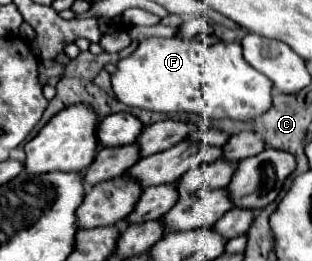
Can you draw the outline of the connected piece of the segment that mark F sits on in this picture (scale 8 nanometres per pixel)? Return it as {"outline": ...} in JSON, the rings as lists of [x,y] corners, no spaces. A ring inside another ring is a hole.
{"outline":[[[147,38],[139,44],[139,48],[117,62],[117,72],[111,74],[111,86],[113,86],[113,92],[117,96],[119,102],[127,104],[127,106],[135,106],[135,108],[145,108],[145,110],[153,110],[153,112],[191,112],[191,114],[199,114],[207,120],[223,120],[223,118],[231,118],[231,120],[253,120],[255,116],[263,114],[265,110],[269,110],[272,106],[271,89],[273,88],[271,80],[265,78],[263,74],[259,74],[257,70],[253,70],[243,54],[241,54],[241,46],[237,42],[231,42],[231,44],[225,44],[225,42],[219,42],[219,44],[213,44],[213,46],[207,46],[203,42],[187,42],[187,40],[179,40],[179,38]]]}

